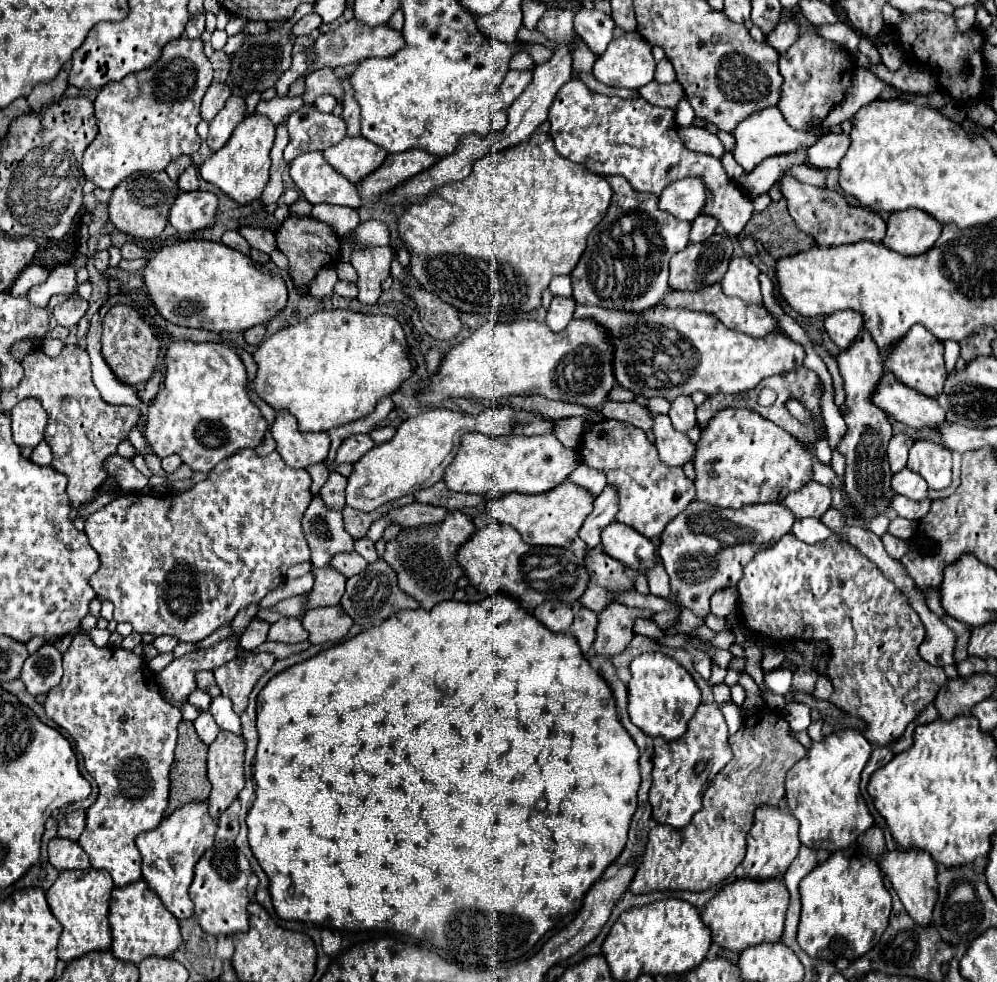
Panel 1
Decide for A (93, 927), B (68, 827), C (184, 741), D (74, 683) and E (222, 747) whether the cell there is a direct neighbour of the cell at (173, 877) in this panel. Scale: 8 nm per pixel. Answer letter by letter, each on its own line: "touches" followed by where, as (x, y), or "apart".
A: apart
B: apart
C: touches (186, 804)
D: touches (137, 847)
E: touches (209, 811)

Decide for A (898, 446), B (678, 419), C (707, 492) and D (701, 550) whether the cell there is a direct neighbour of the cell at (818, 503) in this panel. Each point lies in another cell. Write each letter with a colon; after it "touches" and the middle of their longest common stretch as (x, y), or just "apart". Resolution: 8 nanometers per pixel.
A: apart
B: apart
C: touches (796, 490)
D: touches (789, 509)

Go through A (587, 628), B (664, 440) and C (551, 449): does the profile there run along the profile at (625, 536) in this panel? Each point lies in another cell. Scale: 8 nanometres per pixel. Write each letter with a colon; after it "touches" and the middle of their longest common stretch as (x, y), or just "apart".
A: apart
B: apart
C: apart

